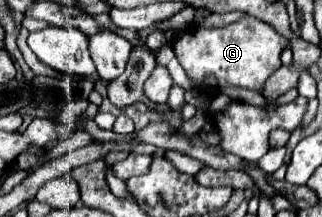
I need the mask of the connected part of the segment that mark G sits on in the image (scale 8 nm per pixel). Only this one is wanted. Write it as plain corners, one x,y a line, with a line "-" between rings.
247,16
223,28
185,28
171,48
197,88
205,86
207,76
215,76
217,82
221,82
221,88
239,86
261,92
267,78
281,68
279,56
287,44
289,42
277,34
271,24

